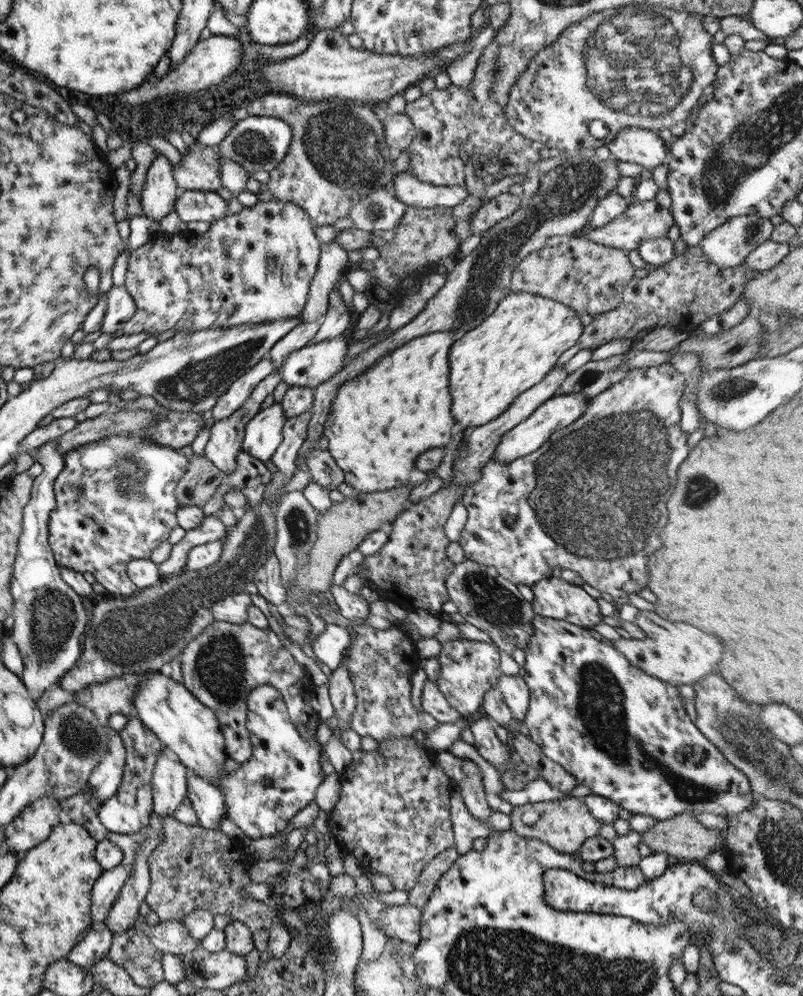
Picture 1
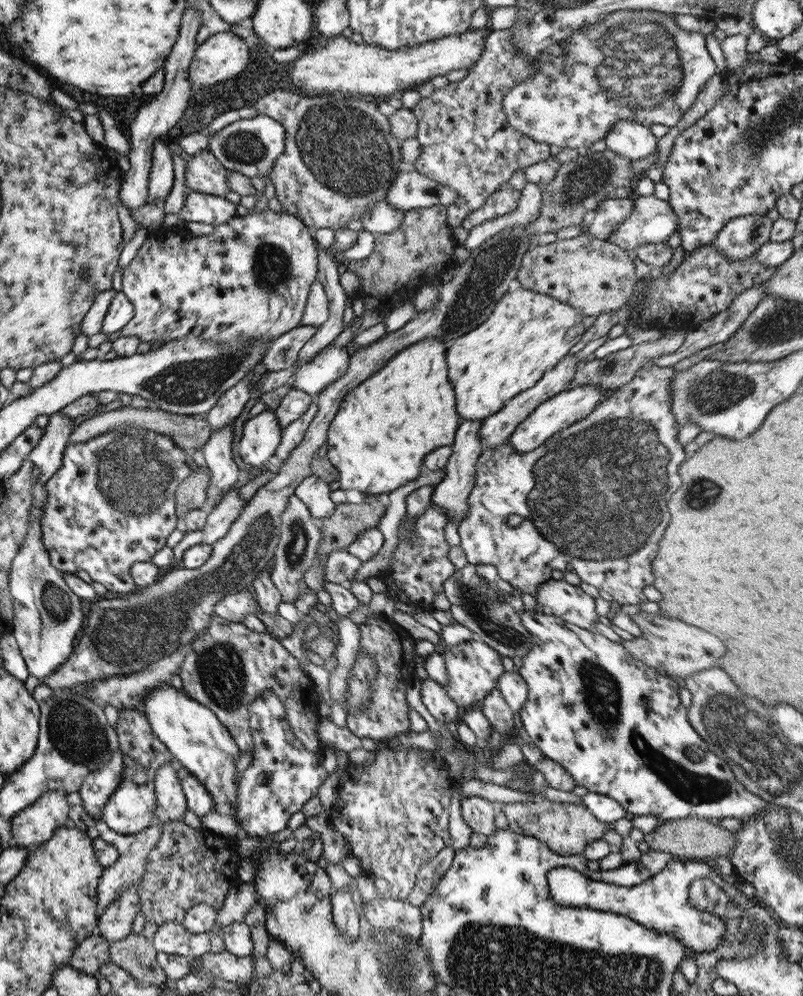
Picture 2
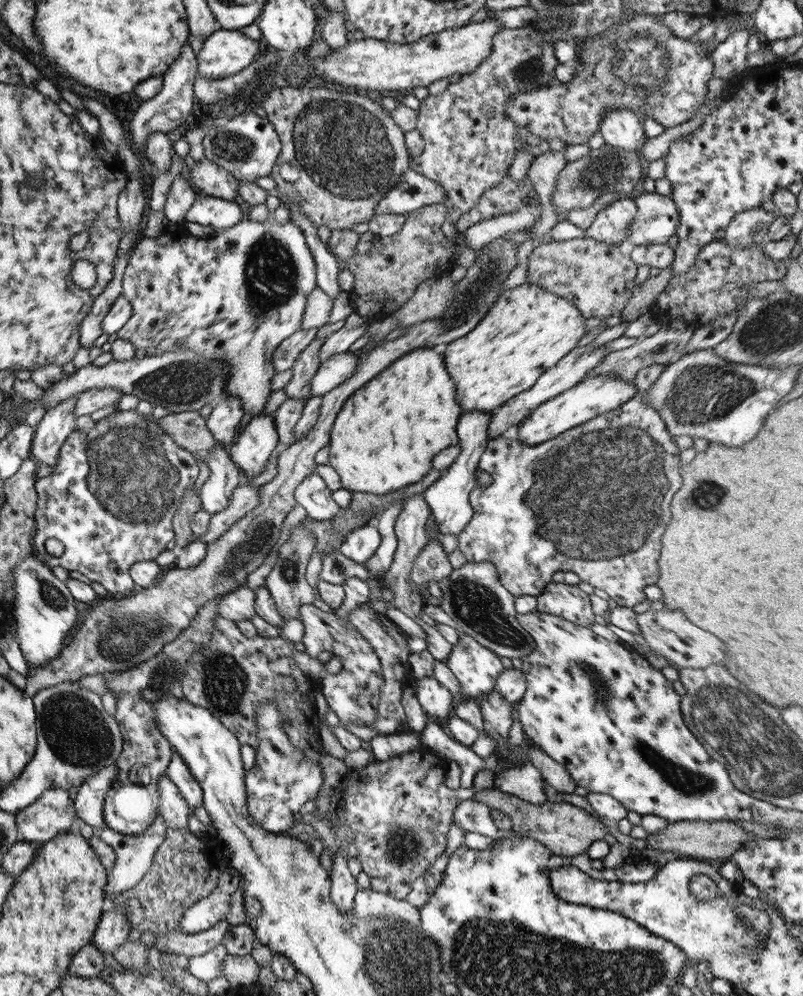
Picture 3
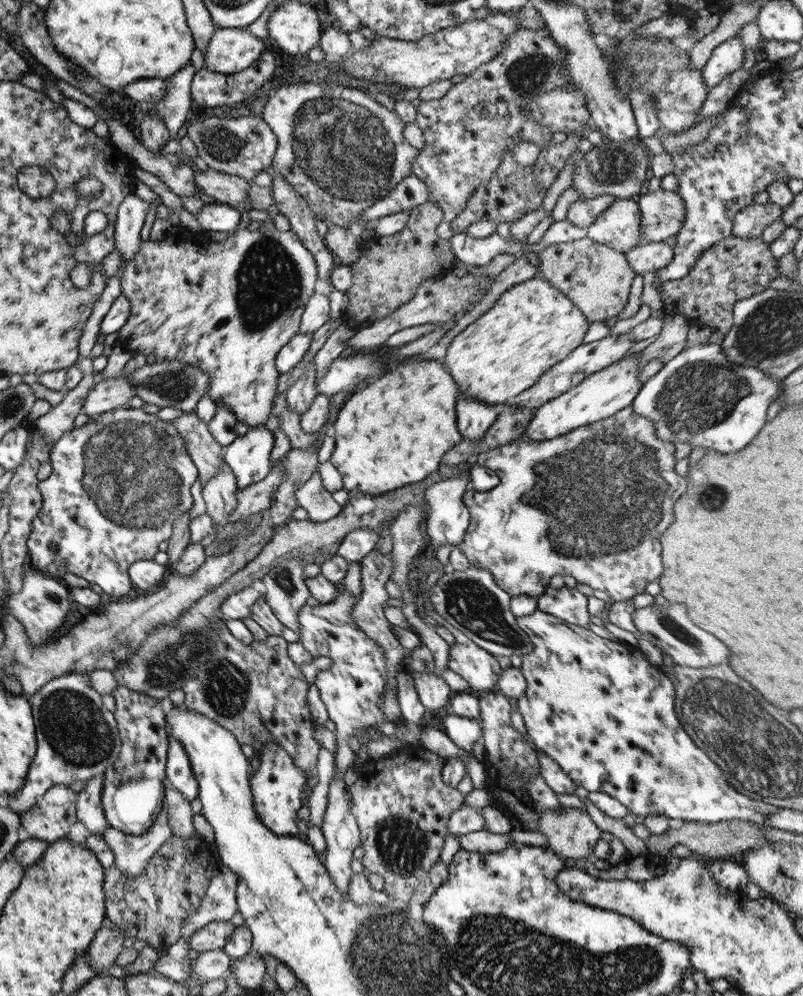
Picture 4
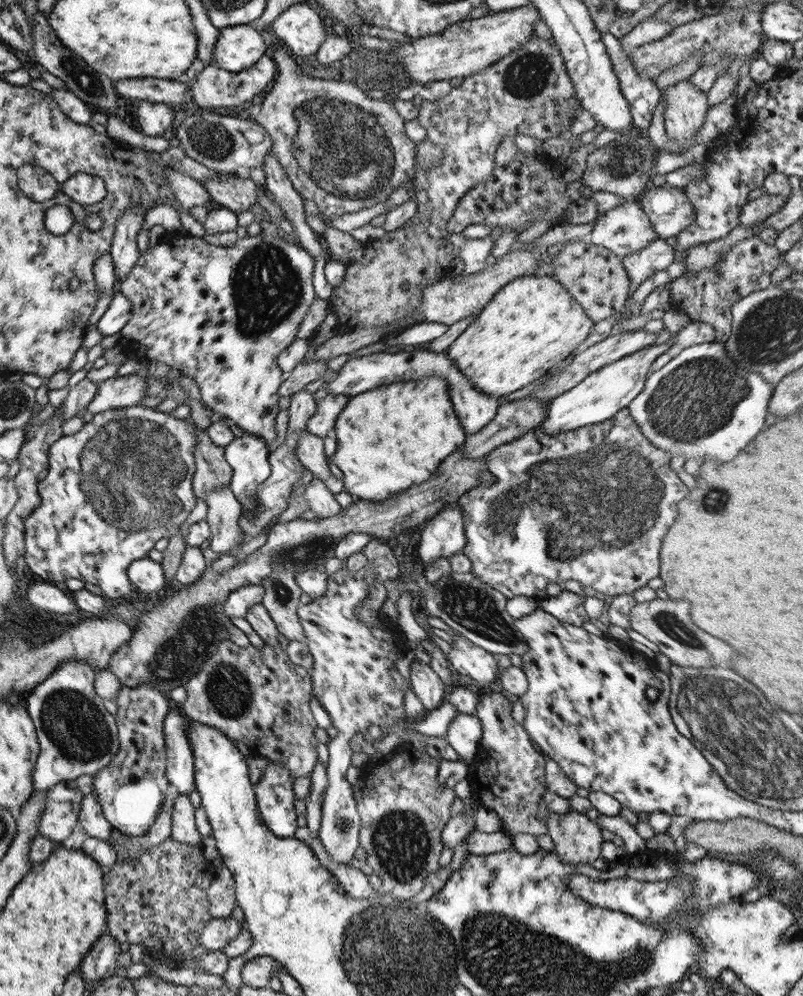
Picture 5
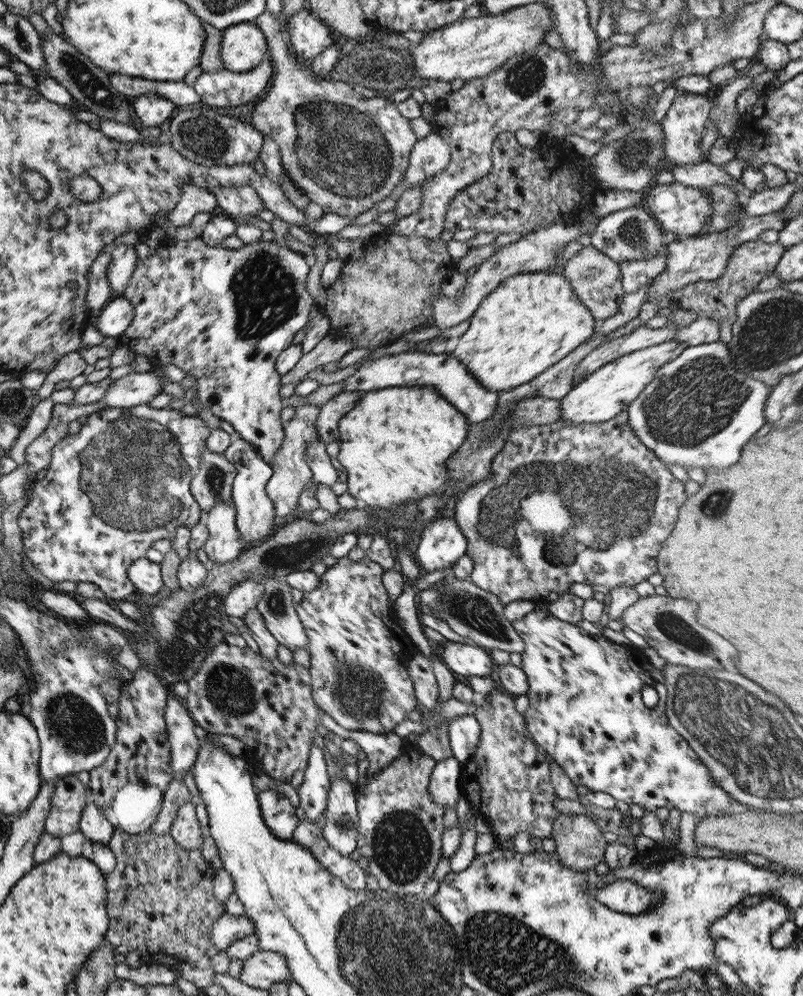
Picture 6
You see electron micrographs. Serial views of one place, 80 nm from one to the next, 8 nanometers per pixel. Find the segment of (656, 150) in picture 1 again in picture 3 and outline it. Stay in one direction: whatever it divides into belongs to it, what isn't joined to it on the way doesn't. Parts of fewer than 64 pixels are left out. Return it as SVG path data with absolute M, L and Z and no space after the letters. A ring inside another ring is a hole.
M630 108L609 109L601 118L597 131L605 144L623 152L640 154L643 141L647 139L641 126L641 118Z

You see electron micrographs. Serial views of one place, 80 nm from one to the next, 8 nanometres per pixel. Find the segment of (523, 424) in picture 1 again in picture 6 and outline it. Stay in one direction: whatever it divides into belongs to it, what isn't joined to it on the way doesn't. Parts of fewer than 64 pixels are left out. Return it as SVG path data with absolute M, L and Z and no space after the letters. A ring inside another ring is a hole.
M669 340L657 345L645 347L615 358L597 368L580 384L571 388L560 400L560 420L562 423L578 425L579 423L600 423L611 420L621 412L625 412L627 405L653 381L655 371L664 364L677 358L685 350L685 344Z

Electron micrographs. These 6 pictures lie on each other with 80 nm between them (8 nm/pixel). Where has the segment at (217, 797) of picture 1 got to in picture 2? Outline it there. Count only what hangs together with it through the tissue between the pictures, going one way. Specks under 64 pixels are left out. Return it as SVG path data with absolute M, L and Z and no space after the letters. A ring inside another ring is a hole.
M175 763L175 772L185 796L186 809L191 810L199 820L208 812L216 811L205 787L185 767Z

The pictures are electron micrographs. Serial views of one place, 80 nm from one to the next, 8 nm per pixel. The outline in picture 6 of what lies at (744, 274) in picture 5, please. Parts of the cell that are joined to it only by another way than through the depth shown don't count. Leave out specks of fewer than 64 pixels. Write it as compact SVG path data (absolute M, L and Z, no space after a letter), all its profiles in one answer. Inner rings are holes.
M756 238L753 241L741 243L729 255L724 271L719 278L691 282L681 288L676 288L670 292L669 296L674 306L683 310L691 310L695 314L695 318L707 316L707 318L715 320L719 326L718 342L727 344L731 341L731 326L735 322L733 309L739 300L751 293L761 280L773 272L784 250L785 247L779 241L765 243Z

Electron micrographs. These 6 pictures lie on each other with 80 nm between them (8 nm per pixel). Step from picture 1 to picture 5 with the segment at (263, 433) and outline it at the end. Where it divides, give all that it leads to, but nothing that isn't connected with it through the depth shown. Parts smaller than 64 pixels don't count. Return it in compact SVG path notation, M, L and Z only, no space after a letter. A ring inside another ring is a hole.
M242 434L223 448L224 460L232 468L229 490L240 504L240 510L252 510L255 491L269 475L269 450L259 436Z

